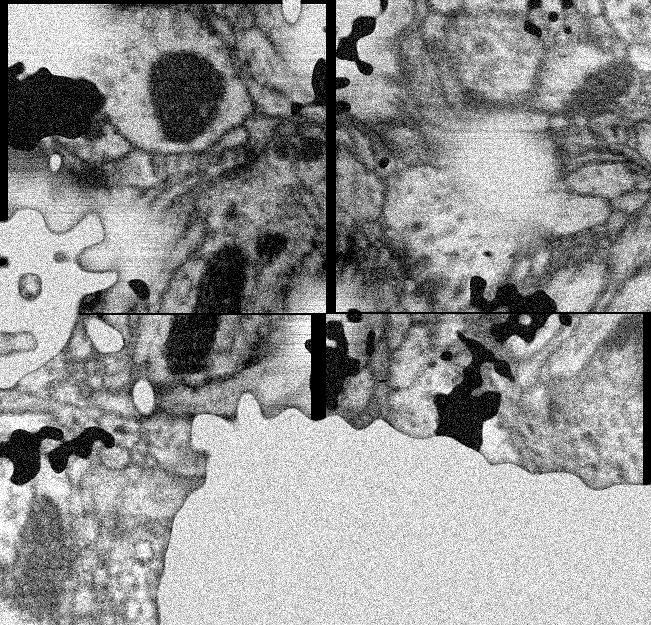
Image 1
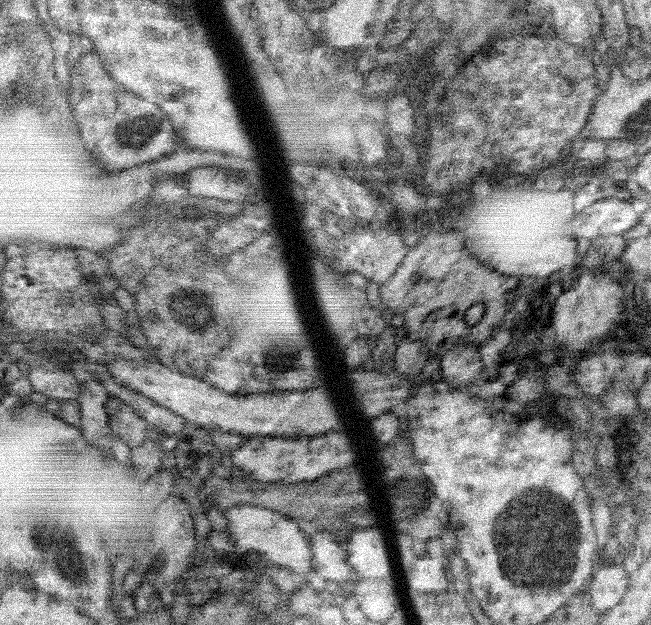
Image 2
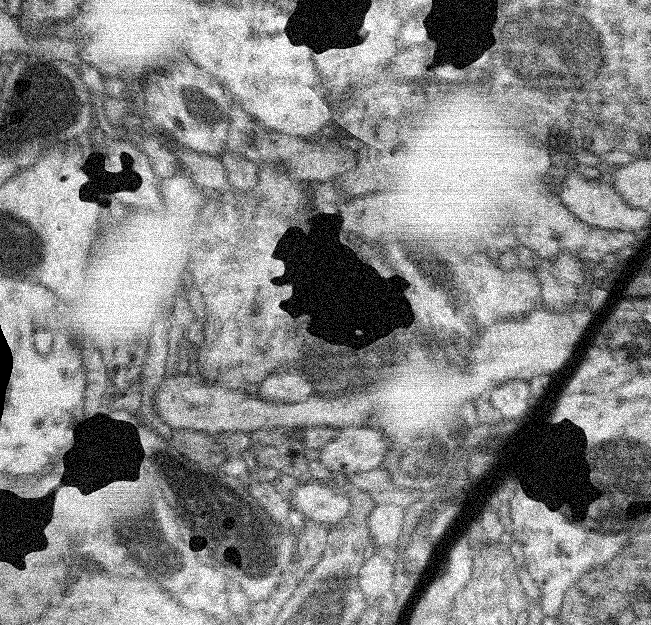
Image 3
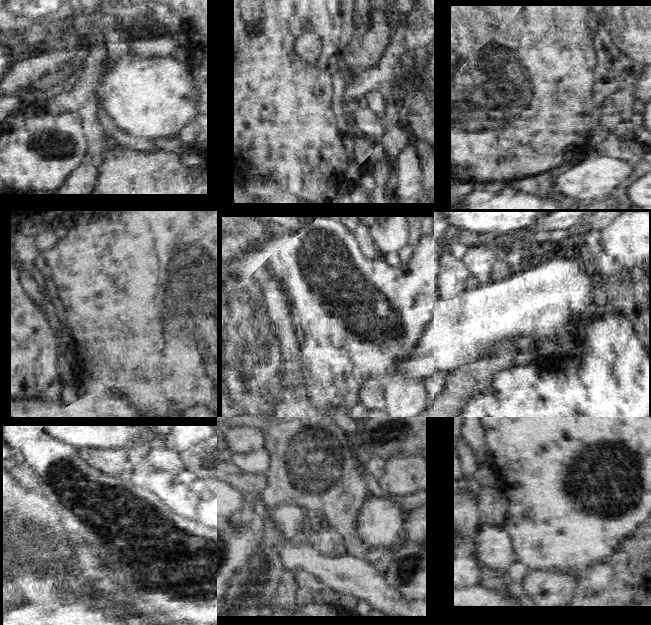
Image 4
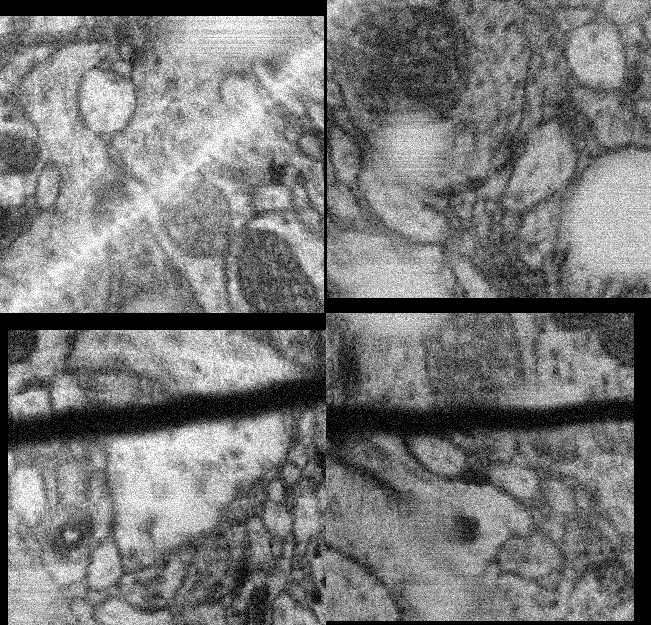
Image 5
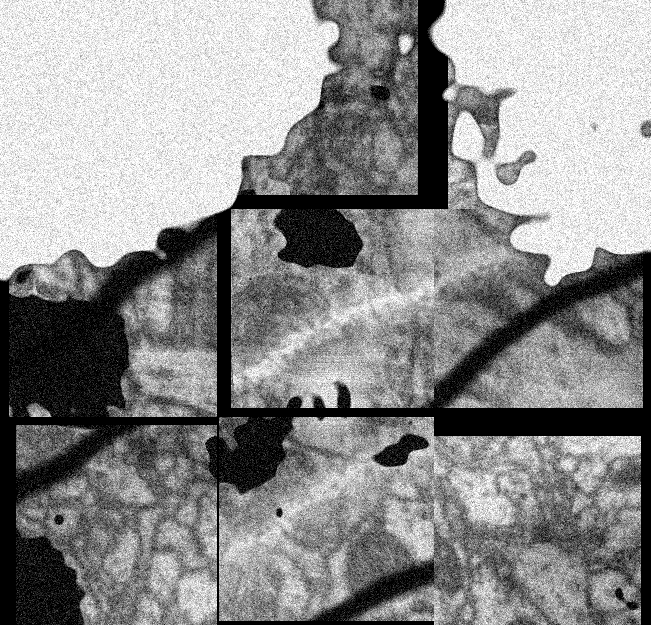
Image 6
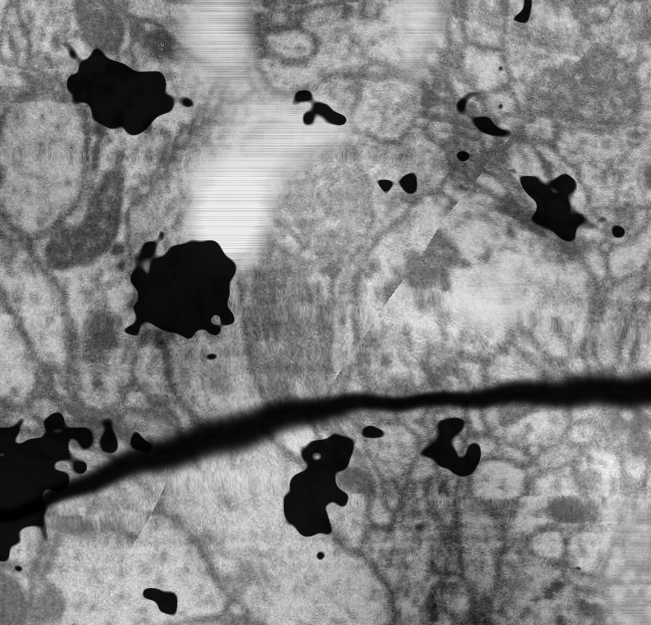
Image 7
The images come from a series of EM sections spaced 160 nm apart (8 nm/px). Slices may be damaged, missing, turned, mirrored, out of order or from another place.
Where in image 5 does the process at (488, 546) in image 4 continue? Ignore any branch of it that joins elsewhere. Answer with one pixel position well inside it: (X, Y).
(107, 566)

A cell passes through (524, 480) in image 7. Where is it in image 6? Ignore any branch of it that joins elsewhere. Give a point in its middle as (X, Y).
(202, 596)

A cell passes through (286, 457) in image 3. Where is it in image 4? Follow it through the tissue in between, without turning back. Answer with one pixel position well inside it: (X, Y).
(211, 459)

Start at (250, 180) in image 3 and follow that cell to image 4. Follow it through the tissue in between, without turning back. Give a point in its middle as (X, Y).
(81, 182)

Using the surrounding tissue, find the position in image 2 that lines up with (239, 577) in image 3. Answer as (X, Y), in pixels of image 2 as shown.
(136, 580)

